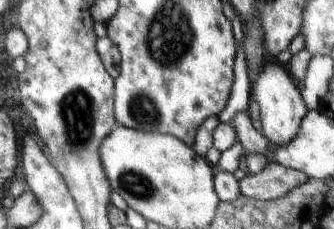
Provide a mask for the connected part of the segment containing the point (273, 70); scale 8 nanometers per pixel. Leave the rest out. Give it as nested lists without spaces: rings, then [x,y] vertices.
[[[270,59],[270,62],[273,64],[264,64],[262,72],[252,85],[251,96],[260,106],[261,133],[271,142],[272,147],[283,147],[298,134],[302,119],[309,110],[298,83],[288,74],[286,65],[278,64],[275,59]]]

